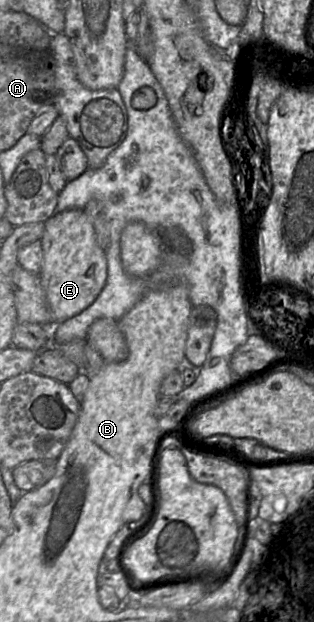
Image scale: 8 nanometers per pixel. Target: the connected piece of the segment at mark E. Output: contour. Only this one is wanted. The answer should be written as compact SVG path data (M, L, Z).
M71 209L53 214L44 223L41 238L43 265L39 274L46 301L55 323L61 323L90 306L103 289L107 279L106 252L96 240L93 224L83 209Z

